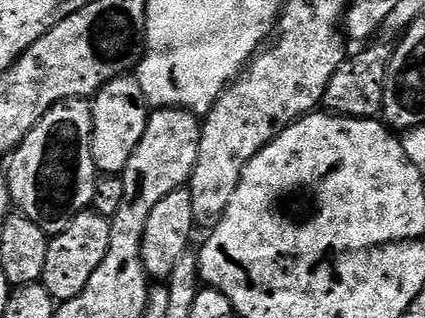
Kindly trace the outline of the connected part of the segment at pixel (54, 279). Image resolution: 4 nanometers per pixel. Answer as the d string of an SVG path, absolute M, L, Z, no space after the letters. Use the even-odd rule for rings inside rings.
M83 209L73 215L66 226L50 239L40 282L45 285L55 301L76 297L84 289L84 285L88 285L88 277L96 273L100 261L104 259L109 236L110 219L104 215L97 215L93 209Z

